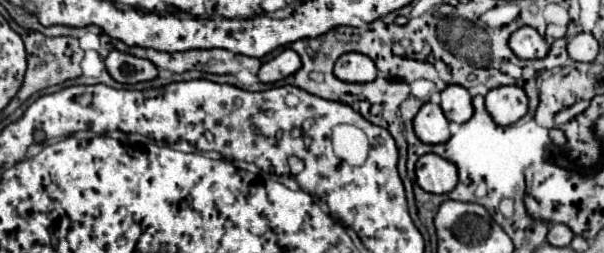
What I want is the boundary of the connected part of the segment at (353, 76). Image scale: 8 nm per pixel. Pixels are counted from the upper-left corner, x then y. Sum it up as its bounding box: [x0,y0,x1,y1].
[335,53,377,83]

